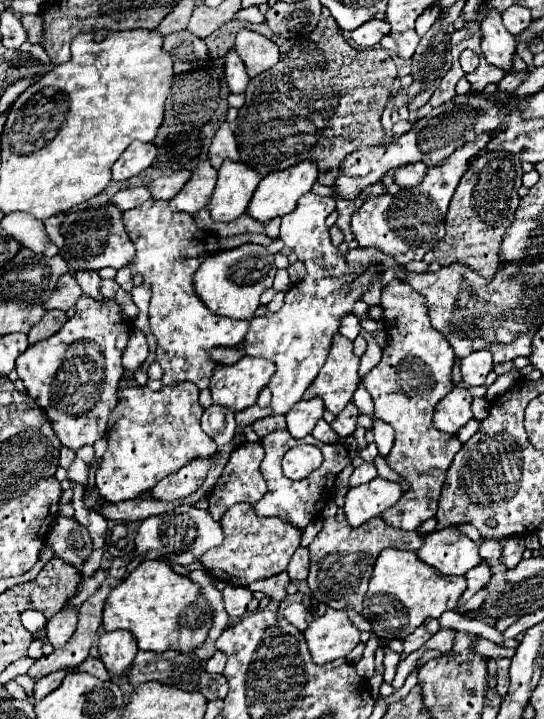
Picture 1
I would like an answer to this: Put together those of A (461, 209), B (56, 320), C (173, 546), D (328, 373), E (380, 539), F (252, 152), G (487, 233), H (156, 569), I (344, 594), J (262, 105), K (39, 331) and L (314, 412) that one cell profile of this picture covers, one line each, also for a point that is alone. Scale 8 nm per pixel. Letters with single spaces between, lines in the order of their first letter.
A G
B K
C
D
E I
F J
H
L

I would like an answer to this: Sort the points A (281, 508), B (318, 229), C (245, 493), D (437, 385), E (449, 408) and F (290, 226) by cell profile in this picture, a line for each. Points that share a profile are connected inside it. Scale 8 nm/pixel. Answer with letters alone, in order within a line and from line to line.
A
B F
C
D
E

